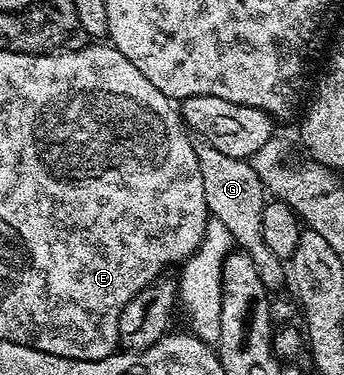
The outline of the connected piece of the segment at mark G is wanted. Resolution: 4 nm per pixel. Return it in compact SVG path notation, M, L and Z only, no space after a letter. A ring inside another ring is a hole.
M199 141L195 147L211 217L226 226L237 247L245 251L254 261L259 279L264 286L270 292L279 291L276 289L286 282L289 283L290 272L287 263L272 252L262 236L262 214L265 212L268 194L257 170L247 159L225 156L209 142Z

